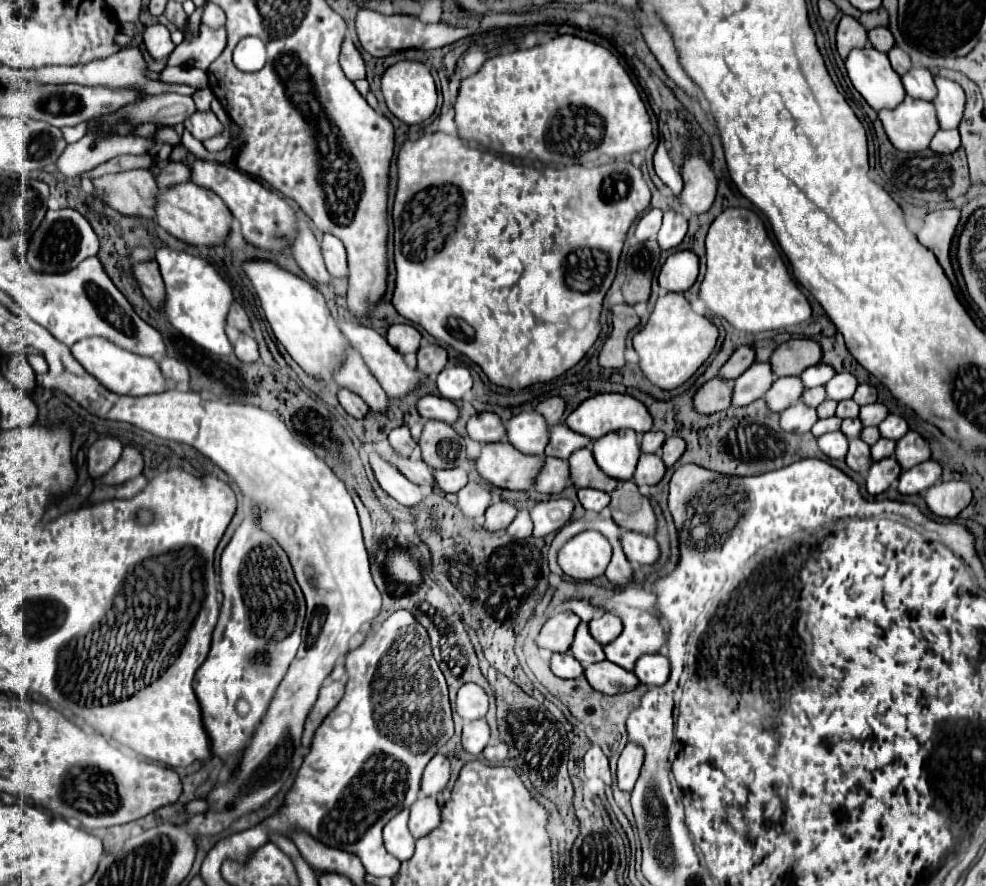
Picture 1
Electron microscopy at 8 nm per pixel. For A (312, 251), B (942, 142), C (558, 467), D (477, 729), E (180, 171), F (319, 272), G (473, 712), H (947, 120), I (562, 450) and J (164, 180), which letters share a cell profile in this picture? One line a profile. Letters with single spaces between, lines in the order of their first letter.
A F
B
C
D
E J
G
H
I

